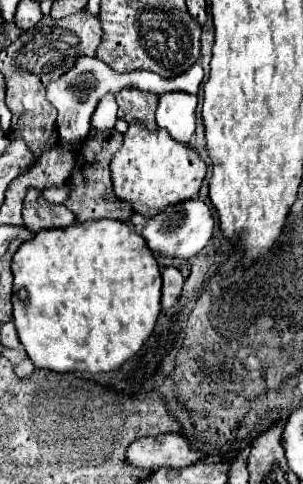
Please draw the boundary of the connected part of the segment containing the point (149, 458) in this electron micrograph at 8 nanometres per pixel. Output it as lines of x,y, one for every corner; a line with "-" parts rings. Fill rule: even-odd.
158,434
152,438
138,438
128,446
126,462
136,468
186,468
206,460
202,450
194,450
190,438
182,434

